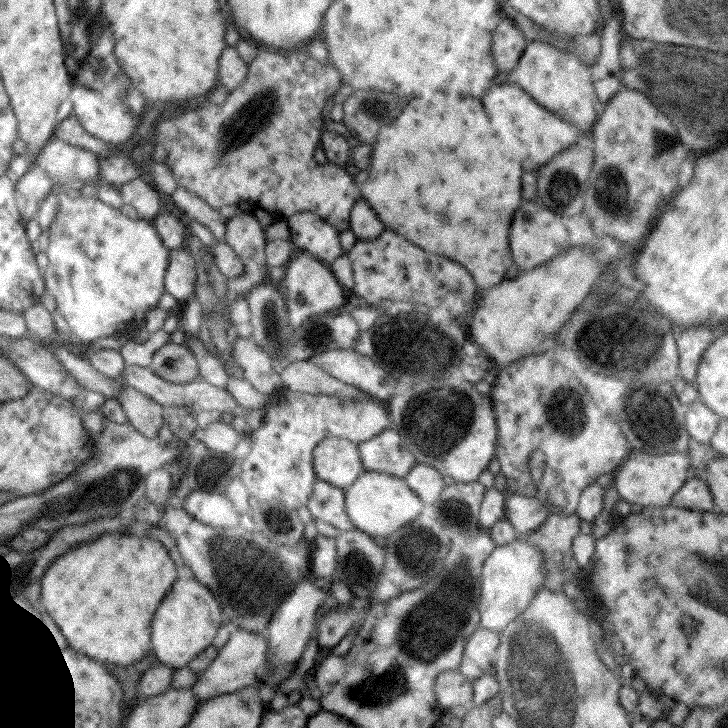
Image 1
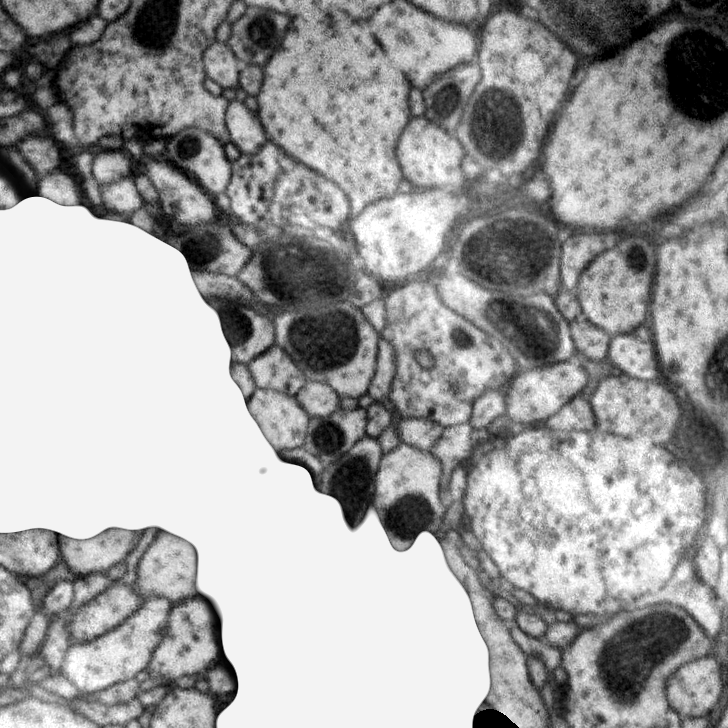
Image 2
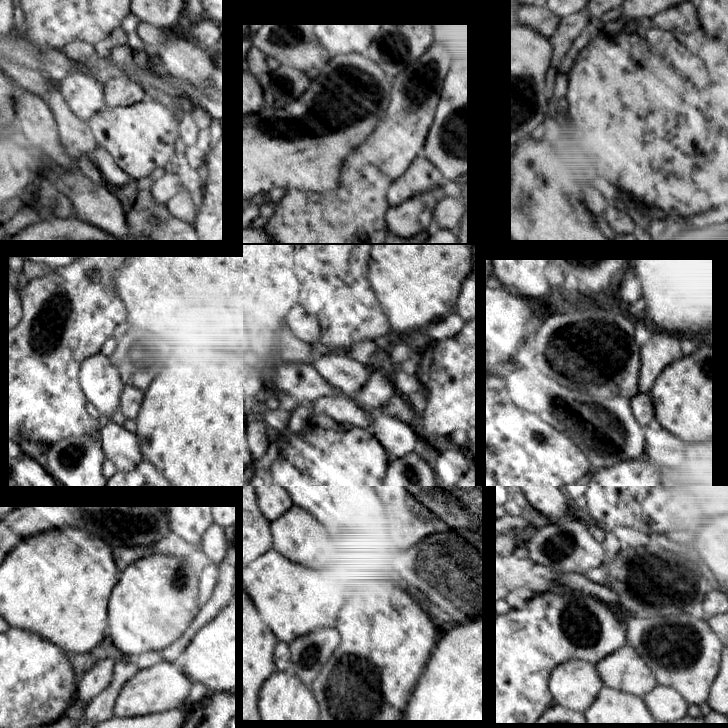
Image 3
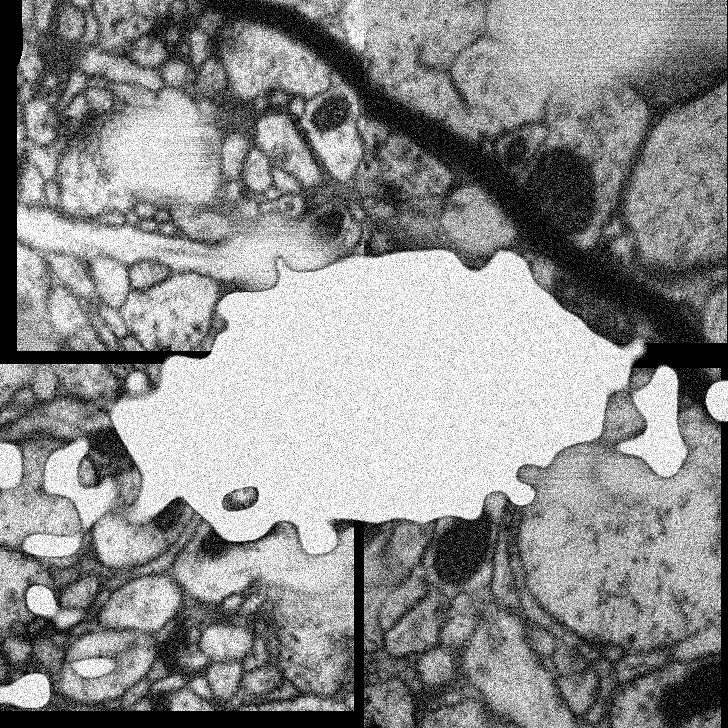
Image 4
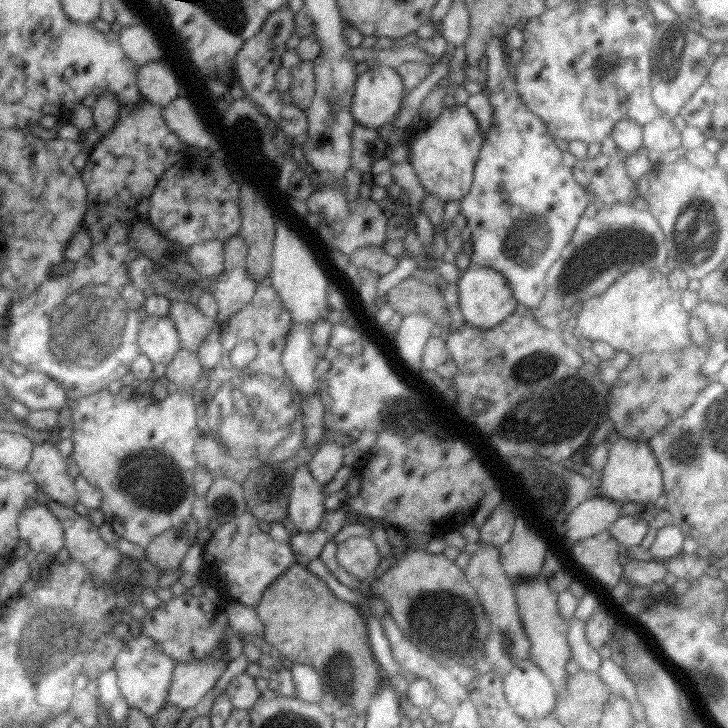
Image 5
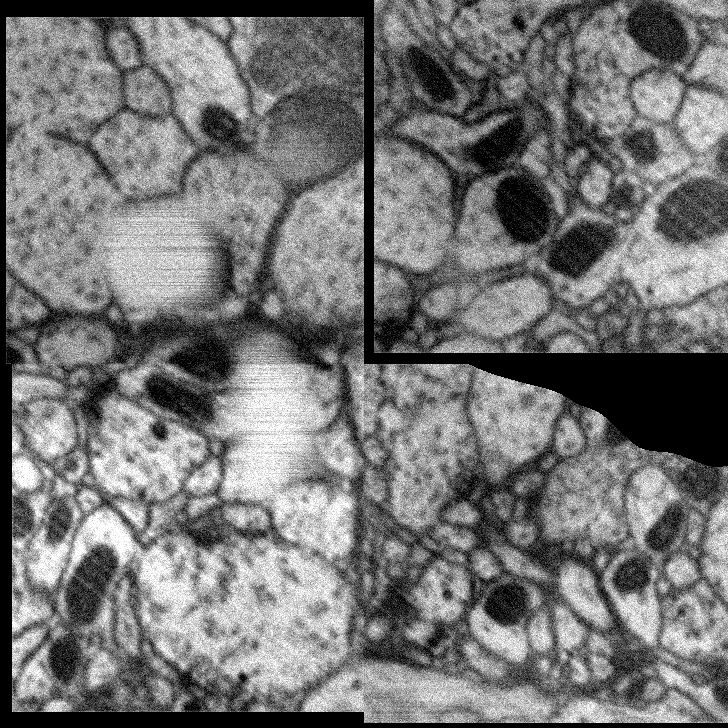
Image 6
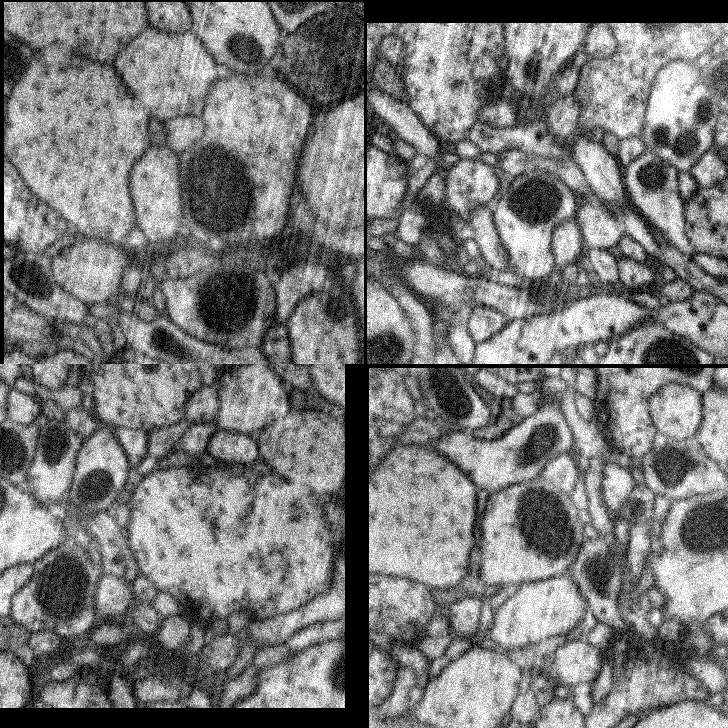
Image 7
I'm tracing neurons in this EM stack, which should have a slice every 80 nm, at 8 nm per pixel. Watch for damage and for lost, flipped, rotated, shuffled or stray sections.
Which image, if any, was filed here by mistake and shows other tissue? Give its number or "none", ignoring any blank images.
5

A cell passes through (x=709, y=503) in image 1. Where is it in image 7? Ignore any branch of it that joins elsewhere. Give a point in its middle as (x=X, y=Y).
(x=231, y=447)

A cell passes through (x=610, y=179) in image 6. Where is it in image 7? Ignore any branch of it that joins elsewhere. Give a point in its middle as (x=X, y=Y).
(x=617, y=484)

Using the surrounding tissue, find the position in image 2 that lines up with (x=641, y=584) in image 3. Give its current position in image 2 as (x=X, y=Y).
(x=291, y=278)

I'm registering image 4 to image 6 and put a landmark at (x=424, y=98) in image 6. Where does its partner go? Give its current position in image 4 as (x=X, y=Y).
(x=69, y=386)

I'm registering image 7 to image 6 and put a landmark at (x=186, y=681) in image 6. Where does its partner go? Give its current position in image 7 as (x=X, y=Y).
(x=180, y=614)

